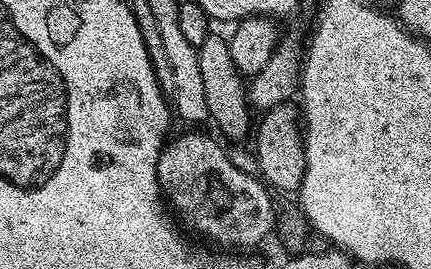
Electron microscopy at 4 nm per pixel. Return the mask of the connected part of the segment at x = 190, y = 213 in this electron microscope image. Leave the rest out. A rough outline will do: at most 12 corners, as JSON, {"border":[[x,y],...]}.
{"border":[[196,129],[165,142],[163,198],[198,234],[251,252],[269,188]]}

